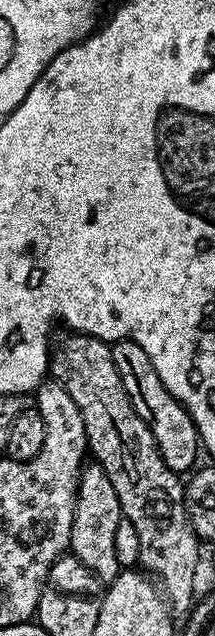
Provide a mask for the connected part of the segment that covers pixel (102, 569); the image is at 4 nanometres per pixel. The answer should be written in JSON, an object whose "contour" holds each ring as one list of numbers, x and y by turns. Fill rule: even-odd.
{"contour":[[96,464,86,465,77,485,75,516,67,546,105,584,112,582,123,569,115,556,115,528,122,517,121,505,115,496,115,488,111,488,111,480,107,480,107,472,103,472,103,468]]}

